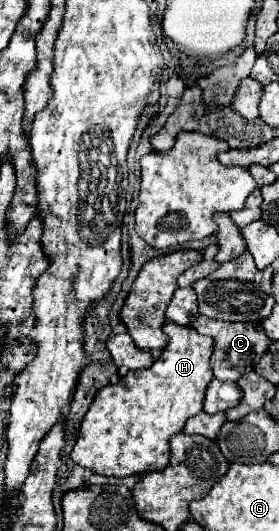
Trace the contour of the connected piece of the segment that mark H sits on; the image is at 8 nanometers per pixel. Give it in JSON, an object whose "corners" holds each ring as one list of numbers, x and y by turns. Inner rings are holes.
{"corners":[[167,322,163,332,169,336,163,354,145,370,129,370,117,384,101,388,91,402,79,430,79,438,71,450,71,460,83,468,89,468,95,474,103,476,131,476,145,474,151,470,163,470,169,462,169,438,183,430,187,418,203,410,205,388,213,378,209,358,213,350,213,338,203,336,191,326,179,326]]}

